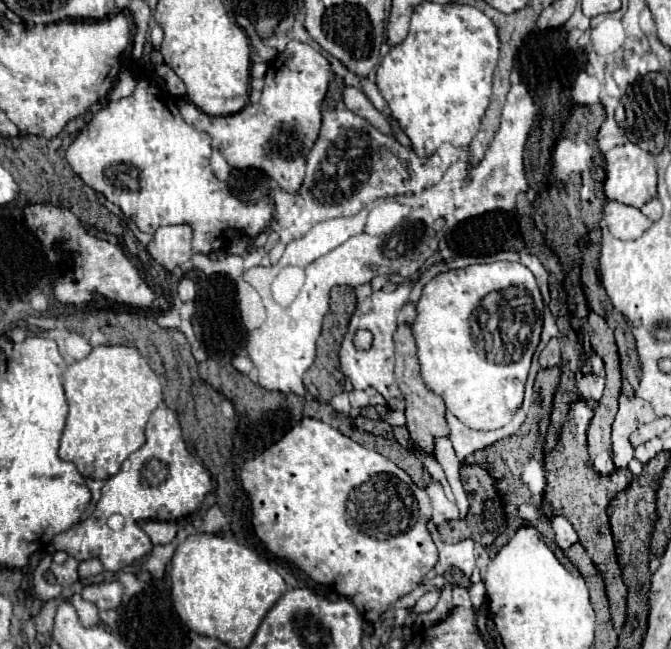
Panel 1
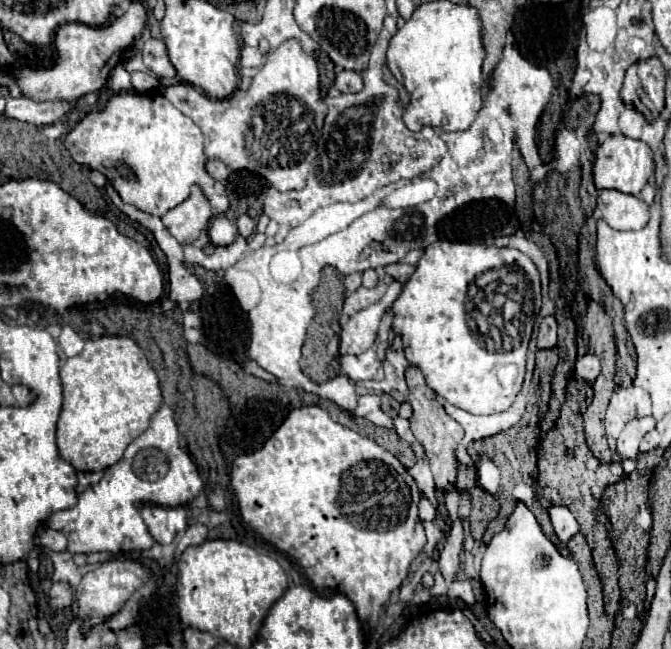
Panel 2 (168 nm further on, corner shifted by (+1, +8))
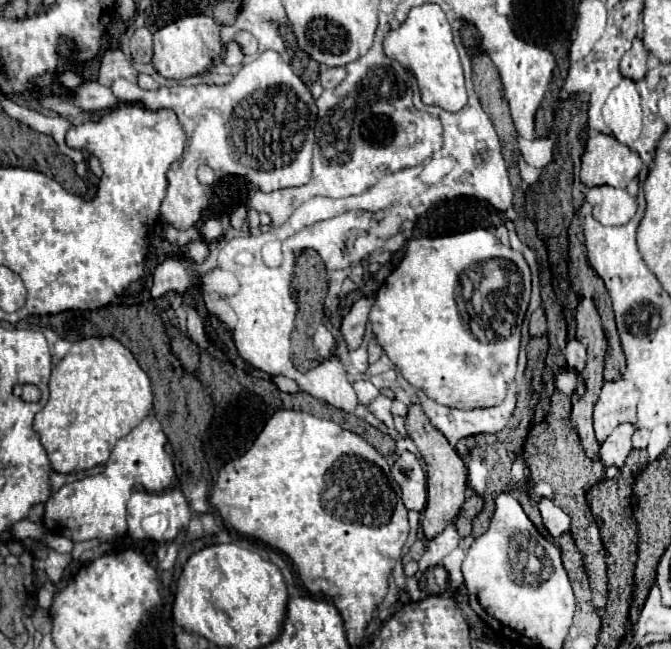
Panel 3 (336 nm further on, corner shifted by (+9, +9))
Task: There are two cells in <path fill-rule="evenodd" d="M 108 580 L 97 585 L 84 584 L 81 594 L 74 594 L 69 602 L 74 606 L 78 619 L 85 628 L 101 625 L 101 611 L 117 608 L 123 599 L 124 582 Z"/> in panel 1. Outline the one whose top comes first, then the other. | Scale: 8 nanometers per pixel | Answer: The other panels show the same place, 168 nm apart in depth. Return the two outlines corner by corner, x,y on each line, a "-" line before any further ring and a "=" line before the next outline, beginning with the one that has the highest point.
119,579
108,580
97,585
84,584
81,598
94,603
99,611
117,608
123,599
124,582
117,582
=
78,593
71,596
68,600
74,606
82,626
91,628
102,624
99,608
94,603
84,600
81,598
81,594

